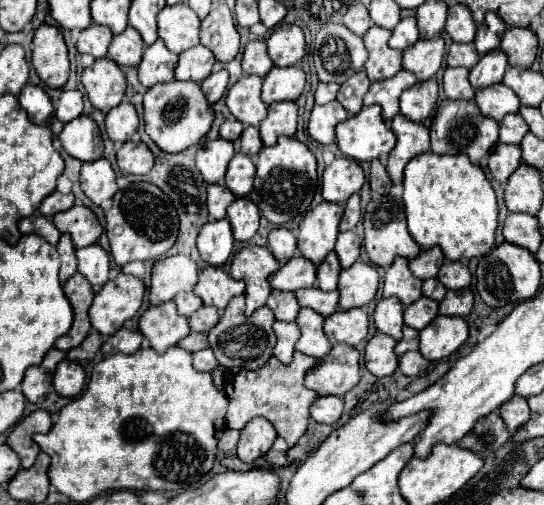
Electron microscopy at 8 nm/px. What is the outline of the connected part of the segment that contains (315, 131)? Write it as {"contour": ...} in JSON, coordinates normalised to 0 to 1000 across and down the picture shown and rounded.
{"contour":[[[612,198],[594,210],[579,206],[564,253],[575,277],[590,285],[608,285],[616,277],[616,250],[631,238],[638,238],[638,218],[619,198]]]}

